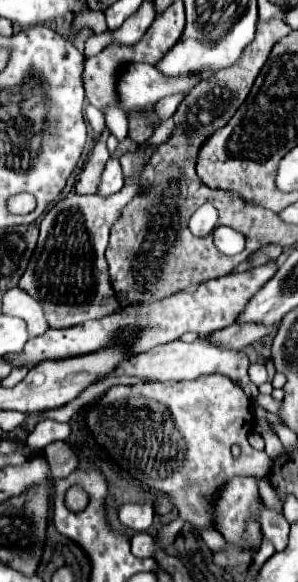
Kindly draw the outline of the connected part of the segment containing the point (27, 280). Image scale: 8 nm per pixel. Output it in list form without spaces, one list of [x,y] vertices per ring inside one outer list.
[[[157,146],[125,152],[119,158],[121,168],[125,168],[125,188],[121,188],[115,196],[103,200],[99,196],[69,194],[55,202],[43,216],[37,248],[29,260],[23,278],[19,280],[19,286],[41,302],[51,328],[79,326],[87,320],[99,320],[131,308],[123,306],[115,296],[109,266],[105,260],[105,248],[109,240],[109,230],[121,216],[121,210],[143,190],[141,172],[151,160],[155,148]]]

